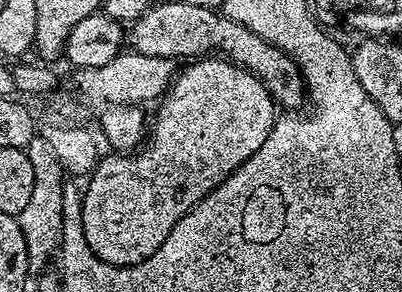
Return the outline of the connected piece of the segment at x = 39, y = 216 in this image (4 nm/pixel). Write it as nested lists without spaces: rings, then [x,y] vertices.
[[[36,135],[27,145],[29,162],[32,165],[32,194],[29,203],[18,214],[18,222],[24,233],[25,246],[28,247],[28,259],[31,272],[43,272],[58,250],[63,227],[63,187],[66,184],[66,172],[48,141],[42,135]]]

